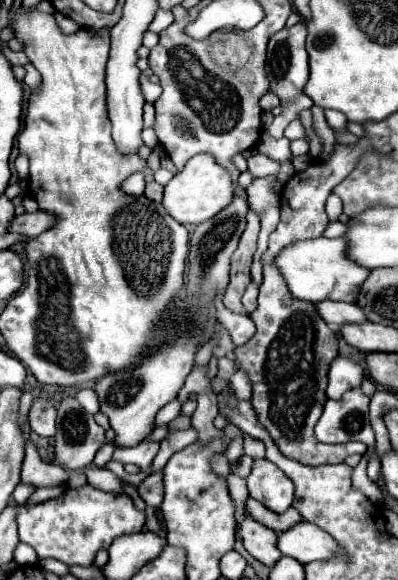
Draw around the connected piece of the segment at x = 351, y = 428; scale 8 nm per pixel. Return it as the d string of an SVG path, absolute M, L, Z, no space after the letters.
M351 389L339 401L327 399L323 415L315 425L315 437L321 443L361 441L375 445L375 435L369 425L369 397L361 389Z

